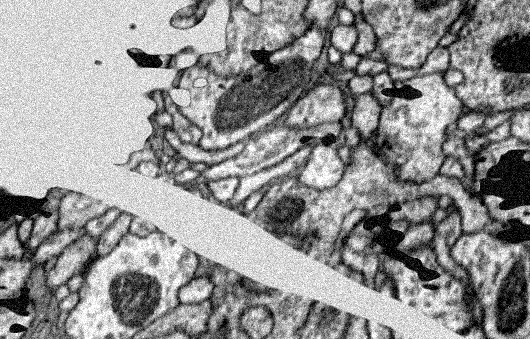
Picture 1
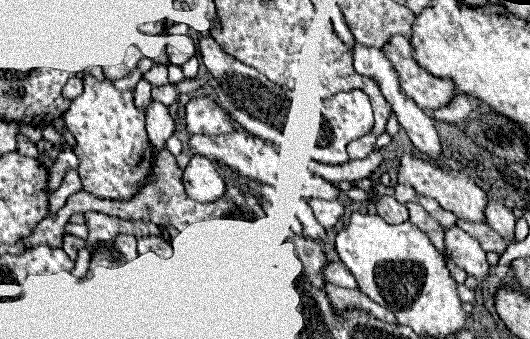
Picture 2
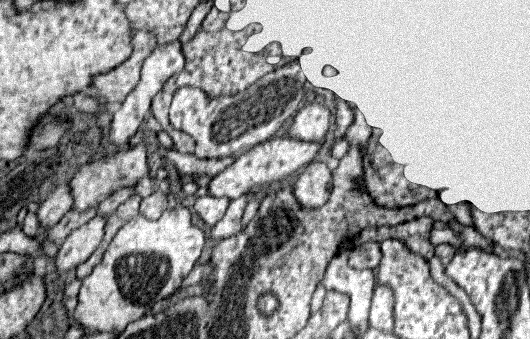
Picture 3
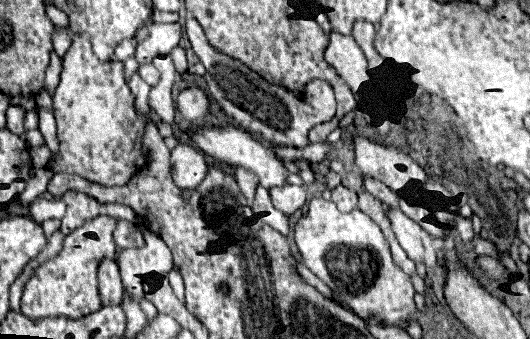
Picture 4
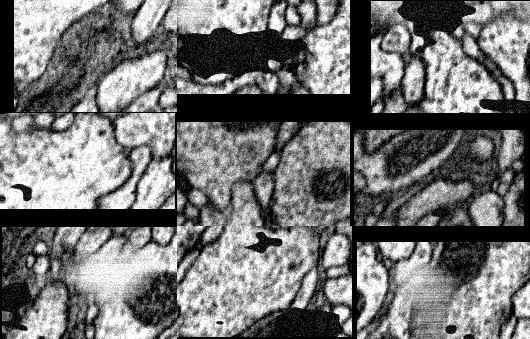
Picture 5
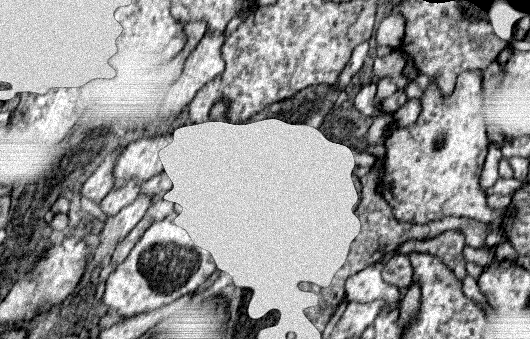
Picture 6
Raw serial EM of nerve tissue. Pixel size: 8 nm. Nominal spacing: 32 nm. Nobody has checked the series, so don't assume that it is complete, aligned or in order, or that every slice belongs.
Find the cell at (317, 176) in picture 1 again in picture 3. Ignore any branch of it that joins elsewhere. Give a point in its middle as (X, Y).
(313, 188)

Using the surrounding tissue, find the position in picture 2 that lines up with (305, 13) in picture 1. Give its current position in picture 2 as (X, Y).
(223, 27)

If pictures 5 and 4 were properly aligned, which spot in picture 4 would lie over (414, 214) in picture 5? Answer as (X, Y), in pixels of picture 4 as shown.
(261, 167)

